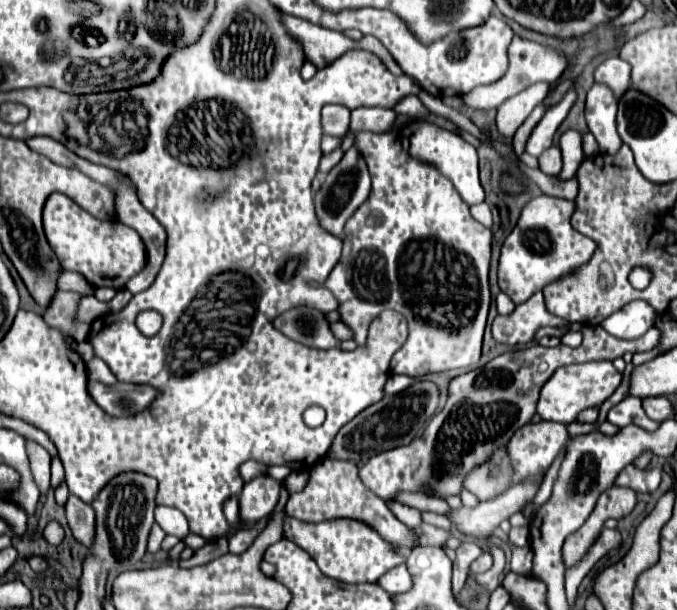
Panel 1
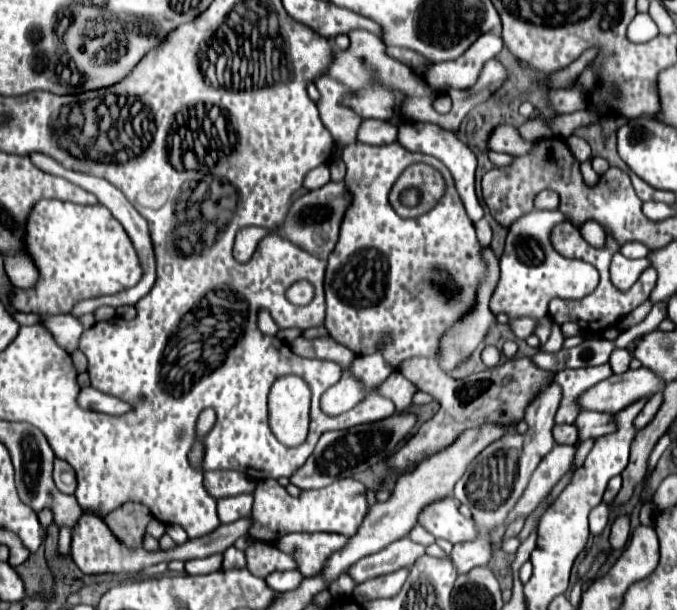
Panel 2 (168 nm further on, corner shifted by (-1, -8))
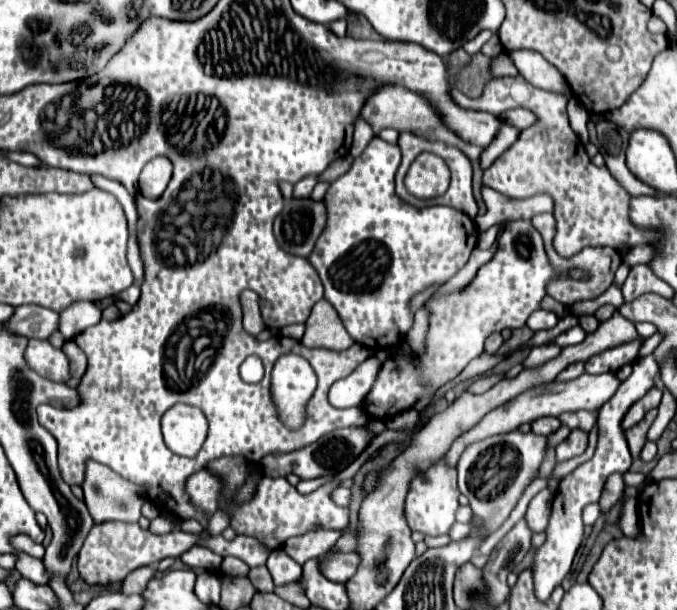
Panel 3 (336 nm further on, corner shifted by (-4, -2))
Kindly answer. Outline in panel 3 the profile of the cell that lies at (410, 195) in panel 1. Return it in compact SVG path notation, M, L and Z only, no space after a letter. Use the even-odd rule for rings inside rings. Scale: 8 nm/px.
M374 136L374 138L368 142L368 146L364 148L364 152L362 152L358 158L354 158L352 168L350 168L346 174L342 174L338 180L334 180L334 182L330 184L330 188L328 188L328 192L326 192L326 196L324 196L324 202L328 204L328 224L326 224L326 228L324 228L324 232L322 232L320 240L316 242L316 248L314 248L312 256L310 256L312 266L316 268L316 272L318 272L320 278L322 278L322 284L324 284L324 290L326 290L324 298L336 308L336 312L338 312L344 328L346 328L346 332L348 332L358 344L362 344L362 346L366 346L366 348L370 348L370 350L380 350L380 348L386 350L386 348L398 346L398 344L406 338L408 330L410 330L412 324L414 324L414 312L412 312L412 308L410 308L412 298L414 298L418 292L422 292L422 290L426 290L426 288L430 288L430 286L434 286L434 284L446 284L446 282L468 262L470 252L472 252L474 246L478 244L478 228L476 228L474 220L468 218L464 212L460 212L460 210L456 210L456 208L452 208L452 206L414 208L414 206L402 202L402 200L396 196L396 192L394 192L394 174L396 174L396 170L398 170L398 166L400 166L400 156L402 156L402 154L400 154L400 146L398 146L398 144L390 144L390 142L384 142L384 140L380 140L378 136Z

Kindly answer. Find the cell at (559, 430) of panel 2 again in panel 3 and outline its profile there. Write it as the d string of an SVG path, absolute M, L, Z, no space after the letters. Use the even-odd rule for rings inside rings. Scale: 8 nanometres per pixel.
M540 418L532 424L534 432L540 432L542 436L548 436L552 432L556 432L560 428L560 420L558 418Z

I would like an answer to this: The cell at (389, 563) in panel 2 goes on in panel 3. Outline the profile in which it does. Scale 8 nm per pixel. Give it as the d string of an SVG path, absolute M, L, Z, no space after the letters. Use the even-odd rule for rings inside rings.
M348 554L348 556L332 556L328 564L324 564L324 576L332 582L348 582L354 574L356 568L360 566L360 556L358 554Z

